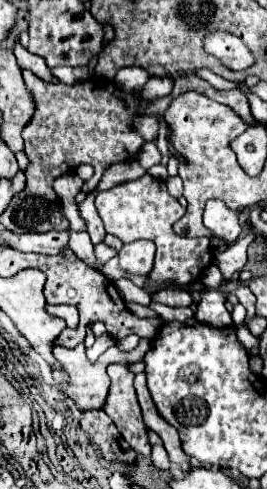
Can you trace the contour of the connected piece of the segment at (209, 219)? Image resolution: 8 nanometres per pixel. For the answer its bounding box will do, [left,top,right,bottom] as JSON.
[203,201,241,245]

